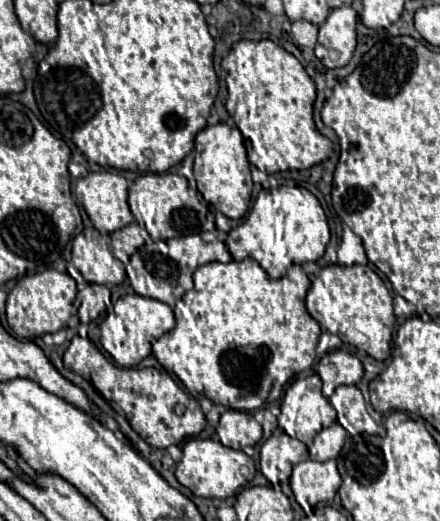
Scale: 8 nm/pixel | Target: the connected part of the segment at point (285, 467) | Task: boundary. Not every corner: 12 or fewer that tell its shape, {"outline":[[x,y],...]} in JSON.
{"outline":[[280,431],[260,449],[260,472],[290,495],[304,443]]}

